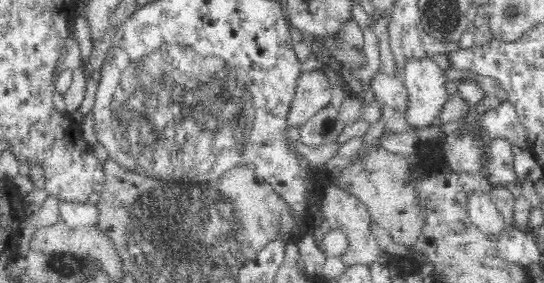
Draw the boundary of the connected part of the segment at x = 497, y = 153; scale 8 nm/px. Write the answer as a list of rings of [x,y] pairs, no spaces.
[[[496,139],[491,142],[486,178],[492,185],[511,186],[515,184],[514,152],[514,147],[506,140]]]

